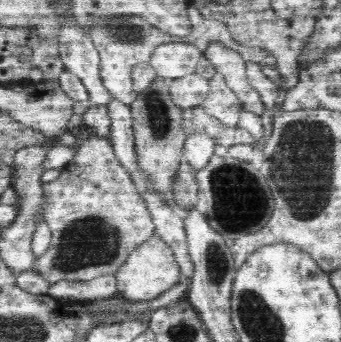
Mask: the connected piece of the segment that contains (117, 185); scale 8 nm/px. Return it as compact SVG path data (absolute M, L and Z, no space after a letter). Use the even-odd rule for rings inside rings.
M89 137L76 152L73 160L63 168L57 180L43 183L44 203L41 218L52 233L51 247L39 256L32 270L39 272L49 285L60 281L91 281L105 275L115 275L127 258L155 234L154 222L141 194L137 192L131 175L121 166L109 138Z

